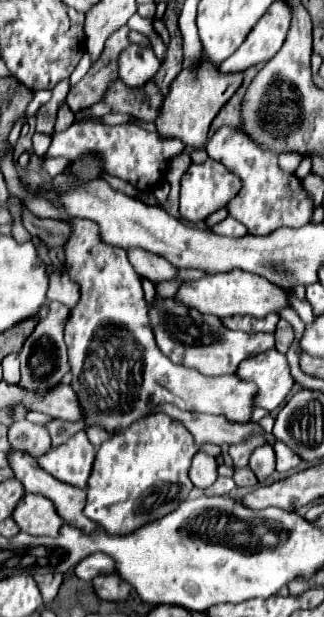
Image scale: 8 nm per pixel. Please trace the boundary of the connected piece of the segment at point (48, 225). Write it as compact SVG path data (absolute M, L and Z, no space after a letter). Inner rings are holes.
M25 207L21 209L21 221L25 229L33 235L39 237L47 247L57 247L63 245L69 237L69 223L61 221L51 221L51 219L39 219Z

